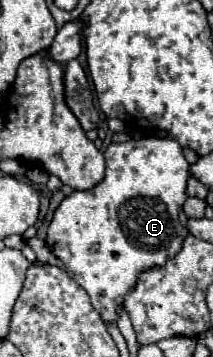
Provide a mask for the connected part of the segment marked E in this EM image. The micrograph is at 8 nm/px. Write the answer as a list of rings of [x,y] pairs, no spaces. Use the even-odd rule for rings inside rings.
[[[144,137],[124,143],[112,143],[104,151],[106,177],[88,191],[74,191],[58,205],[50,225],[46,243],[50,251],[62,261],[66,273],[90,295],[94,309],[104,323],[118,321],[118,309],[124,295],[136,285],[138,275],[152,267],[162,267],[172,259],[188,235],[188,217],[182,211],[186,195],[186,181],[190,165],[182,155],[182,147],[170,137]]]

